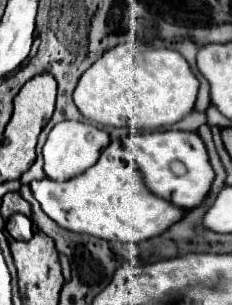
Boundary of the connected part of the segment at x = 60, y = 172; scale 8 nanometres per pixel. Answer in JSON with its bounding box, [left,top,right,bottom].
[43,120,109,182]

